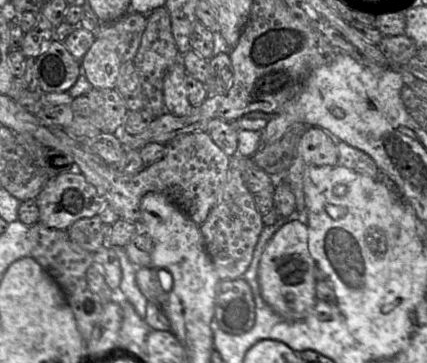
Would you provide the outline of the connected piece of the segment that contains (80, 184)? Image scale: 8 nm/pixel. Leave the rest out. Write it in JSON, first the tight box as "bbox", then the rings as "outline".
{"bbox":[36,172,106,230],"outline":[[[66,172],[57,177],[50,177],[42,191],[36,197],[39,209],[38,222],[48,228],[67,230],[75,221],[82,218],[91,218],[97,215],[106,206],[96,188],[78,172]]]}

